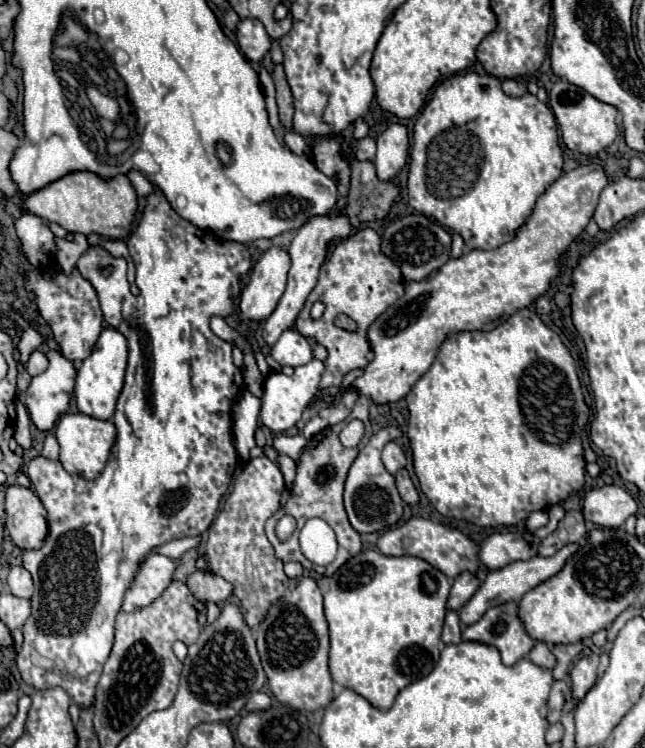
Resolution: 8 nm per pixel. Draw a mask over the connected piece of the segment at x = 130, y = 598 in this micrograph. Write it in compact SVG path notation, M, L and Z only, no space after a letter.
M151 553L141 565L141 571L137 573L131 589L125 595L123 611L137 611L159 599L167 585L173 581L175 567L177 563L173 559Z

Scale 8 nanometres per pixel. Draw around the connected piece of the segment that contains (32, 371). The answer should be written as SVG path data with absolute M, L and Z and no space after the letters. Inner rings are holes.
M33 351L29 357L29 363L27 363L27 371L29 371L29 375L39 375L47 369L47 365L49 365L47 355L43 351Z

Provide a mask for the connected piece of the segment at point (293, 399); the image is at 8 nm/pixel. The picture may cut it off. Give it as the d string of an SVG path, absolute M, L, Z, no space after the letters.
M311 359L307 365L295 367L293 377L271 371L265 379L265 395L261 401L263 425L267 425L273 433L283 433L283 431L295 427L295 423L301 419L301 415L307 409L307 405L311 403L311 399L319 393L319 381L321 381L323 371L325 371L325 365L319 359Z

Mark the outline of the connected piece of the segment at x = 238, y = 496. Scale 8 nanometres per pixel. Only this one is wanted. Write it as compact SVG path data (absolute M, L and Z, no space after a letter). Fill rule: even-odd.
M257 457L251 459L247 463L247 467L241 471L241 475L235 479L233 483L233 491L227 495L219 515L215 517L215 521L209 527L209 537L205 543L205 553L209 557L209 569L215 575L221 575L223 579L227 579L229 583L233 583L235 587L235 595L241 603L241 607L245 609L245 621L249 623L249 627L255 627L257 623L261 623L261 619L265 619L265 611L281 597L281 591L287 589L289 579L283 571L283 561L277 559L273 545L269 543L269 539L265 537L265 521L281 509L281 493L285 489L285 481L283 481L283 473L279 469L279 465L275 465L273 461L269 461L267 457Z

